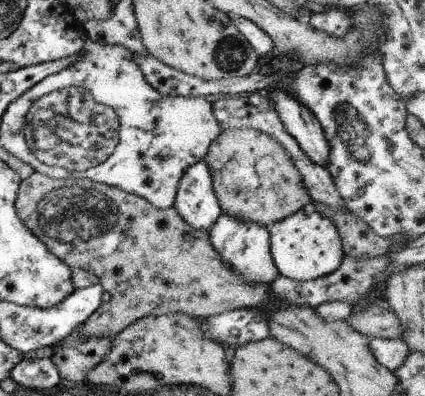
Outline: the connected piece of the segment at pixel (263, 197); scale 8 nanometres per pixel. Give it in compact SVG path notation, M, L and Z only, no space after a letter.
M253 128L223 130L203 158L210 167L213 189L224 215L239 217L268 228L296 214L312 198L303 185L301 174L284 147L271 136Z

